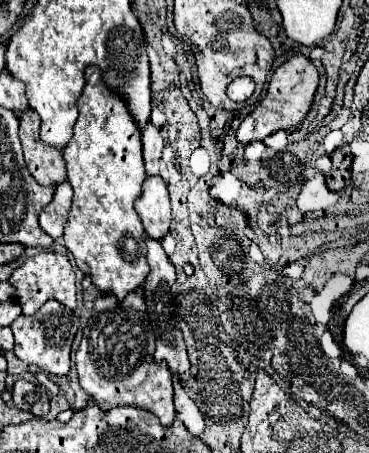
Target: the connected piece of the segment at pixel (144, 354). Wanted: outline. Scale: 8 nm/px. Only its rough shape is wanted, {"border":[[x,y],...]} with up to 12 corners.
{"border":[[141,292],[95,300],[77,350],[101,410],[173,424],[173,378],[153,362]]}

